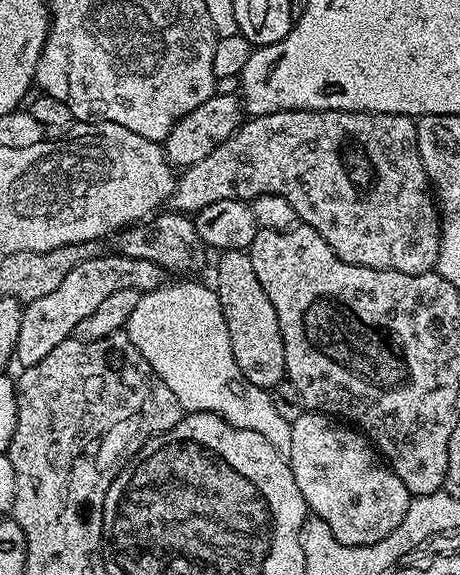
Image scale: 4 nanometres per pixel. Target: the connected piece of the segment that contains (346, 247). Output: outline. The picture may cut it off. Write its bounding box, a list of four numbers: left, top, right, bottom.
[171,111,441,275]

